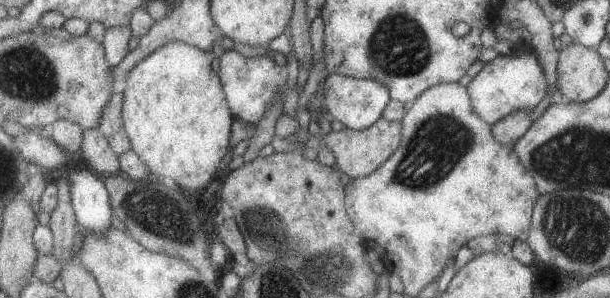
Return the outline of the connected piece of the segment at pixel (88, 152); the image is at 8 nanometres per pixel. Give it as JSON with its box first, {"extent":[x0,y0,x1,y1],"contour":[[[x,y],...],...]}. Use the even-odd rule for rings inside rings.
{"extent":[80,128,121,176],"contour":[[[99,128],[85,129],[80,147],[82,164],[89,166],[100,176],[121,173],[118,154],[111,148],[109,141]]]}

